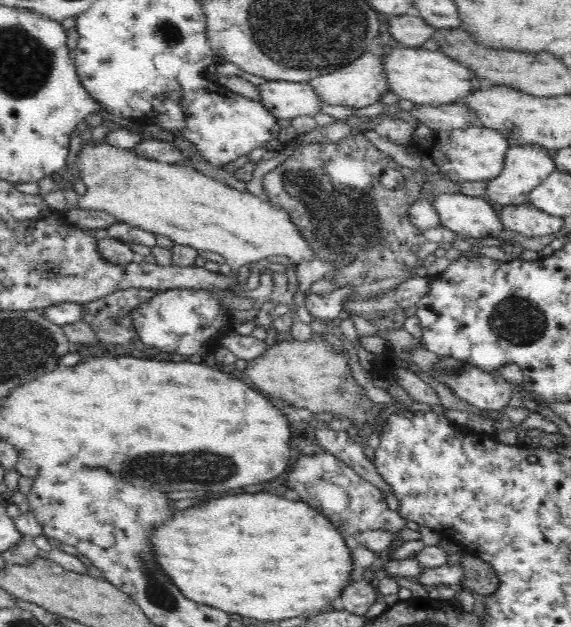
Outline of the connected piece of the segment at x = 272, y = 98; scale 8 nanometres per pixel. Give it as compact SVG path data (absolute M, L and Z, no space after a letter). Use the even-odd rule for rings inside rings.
M265 81L256 86L260 104L275 119L290 120L304 114L314 115L320 108L316 93L305 82Z

